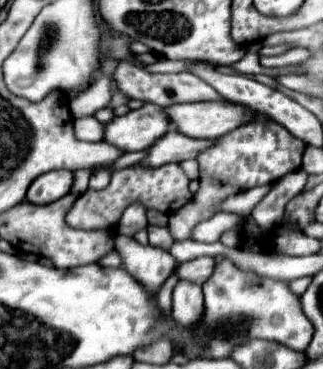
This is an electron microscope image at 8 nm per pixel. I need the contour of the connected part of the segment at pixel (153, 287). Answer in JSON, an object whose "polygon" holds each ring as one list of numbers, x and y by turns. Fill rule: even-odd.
{"polygon":[[118,235,116,251,124,261,124,269,130,271,152,297,158,293,176,265,176,259,170,253,150,245,140,245,134,237,126,235]]}

